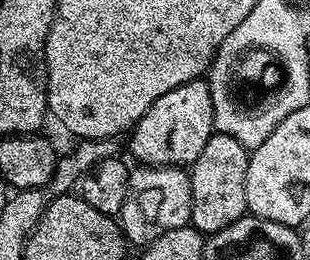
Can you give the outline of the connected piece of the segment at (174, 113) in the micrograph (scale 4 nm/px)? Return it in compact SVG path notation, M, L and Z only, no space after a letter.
M206 80L190 81L173 91L165 91L145 111L145 115L130 130L131 153L140 166L190 167L201 155L205 143L215 132L211 85Z

